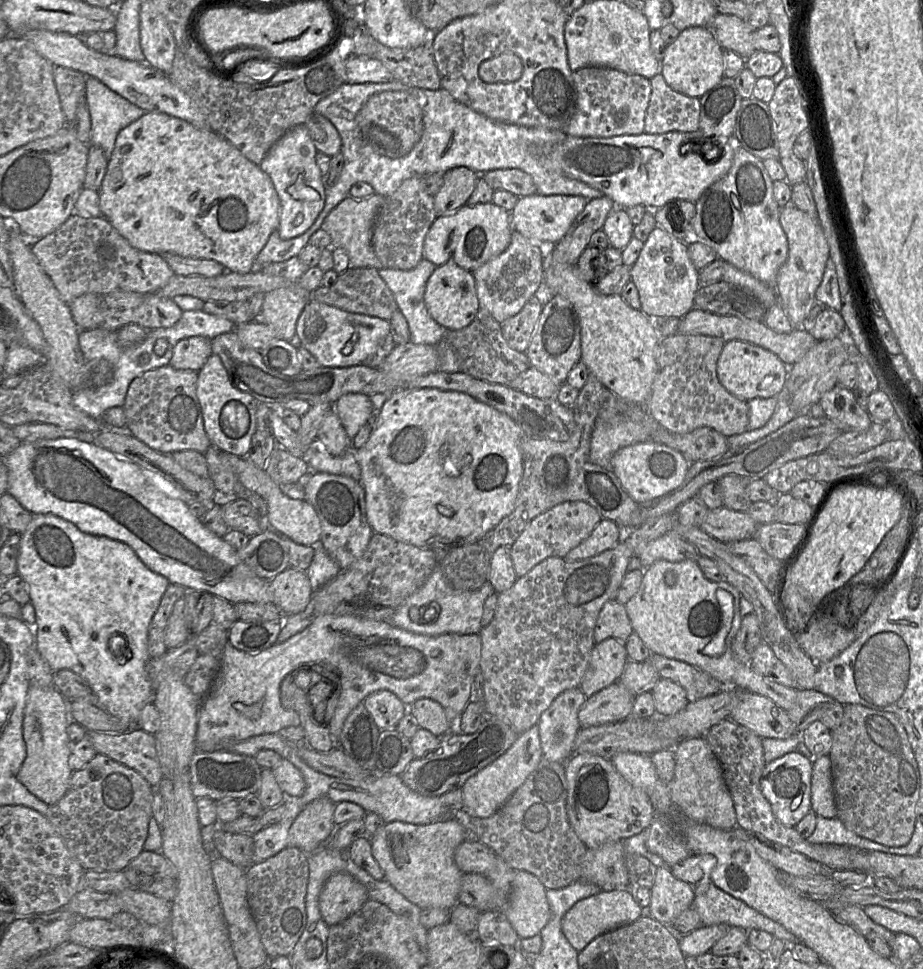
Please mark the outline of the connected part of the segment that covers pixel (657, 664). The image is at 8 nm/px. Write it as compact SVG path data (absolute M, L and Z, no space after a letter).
M651 653L646 660L660 679L670 679L684 688L689 702L720 692L725 685L695 666L676 659Z

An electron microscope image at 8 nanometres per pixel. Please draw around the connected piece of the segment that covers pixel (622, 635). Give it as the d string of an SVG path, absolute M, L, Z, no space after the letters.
M616 599L607 601L597 618L594 629L595 643L613 637L625 644L632 632L634 630L624 604Z

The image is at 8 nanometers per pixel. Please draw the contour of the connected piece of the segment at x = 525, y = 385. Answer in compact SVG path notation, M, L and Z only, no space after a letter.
M530 367L519 374L508 386L524 394L540 399L555 398L560 387L560 385L549 376L534 367Z

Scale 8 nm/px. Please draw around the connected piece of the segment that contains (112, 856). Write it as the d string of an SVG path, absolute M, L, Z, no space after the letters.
M97 753L84 768L73 771L67 792L56 804L49 805L46 817L85 870L121 871L144 850L155 790L136 770Z

